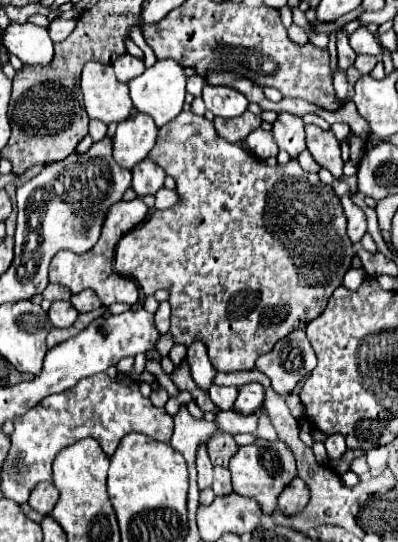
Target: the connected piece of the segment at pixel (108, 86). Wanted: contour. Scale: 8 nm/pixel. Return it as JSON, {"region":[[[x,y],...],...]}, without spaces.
{"region":[[[89,61],[81,77],[85,111],[91,119],[103,123],[121,123],[131,117],[133,103],[125,83],[115,79],[113,67]]]}

